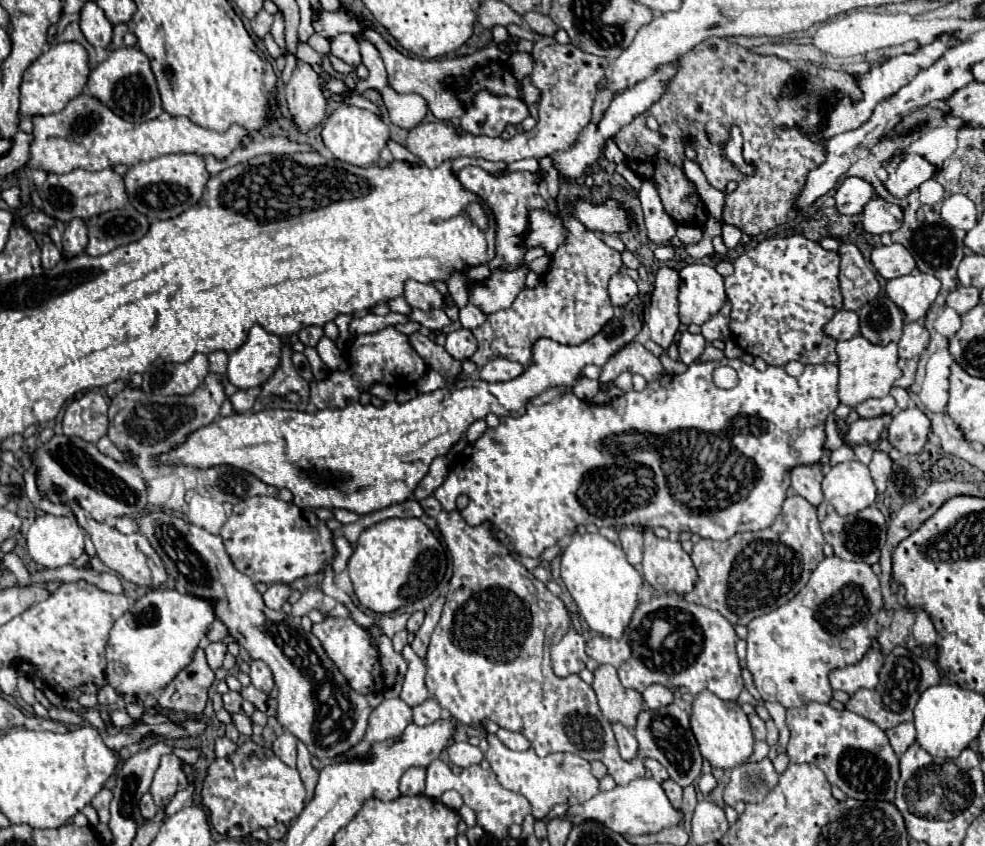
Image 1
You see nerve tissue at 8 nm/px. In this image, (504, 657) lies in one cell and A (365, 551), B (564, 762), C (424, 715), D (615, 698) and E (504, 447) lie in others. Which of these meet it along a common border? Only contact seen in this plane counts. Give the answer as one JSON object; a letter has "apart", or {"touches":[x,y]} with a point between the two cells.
{"A":{"touches":[442,542]},"B":{"touches":[561,752]},"C":{"touches":[439,703]},"D":{"touches":[598,705]},"E":{"touches":[475,526]}}

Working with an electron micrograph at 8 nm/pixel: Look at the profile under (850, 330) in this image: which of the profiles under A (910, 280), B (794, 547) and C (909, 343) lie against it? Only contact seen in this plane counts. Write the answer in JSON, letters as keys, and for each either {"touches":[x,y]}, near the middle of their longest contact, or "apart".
{"A":"apart","B":"apart","C":"apart"}

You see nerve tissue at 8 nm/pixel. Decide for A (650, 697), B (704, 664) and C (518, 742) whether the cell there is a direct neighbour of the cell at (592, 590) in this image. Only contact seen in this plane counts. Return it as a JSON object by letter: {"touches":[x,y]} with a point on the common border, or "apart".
{"A":"apart","B":{"touches":[624,628]},"C":"apart"}

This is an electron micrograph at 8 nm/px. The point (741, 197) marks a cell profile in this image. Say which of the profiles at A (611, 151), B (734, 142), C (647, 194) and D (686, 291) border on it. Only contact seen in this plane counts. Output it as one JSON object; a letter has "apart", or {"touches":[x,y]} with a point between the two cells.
{"A":{"touches":[620,149]},"B":{"touches":[742,152]},"C":{"touches":[661,200]},"D":"apart"}

